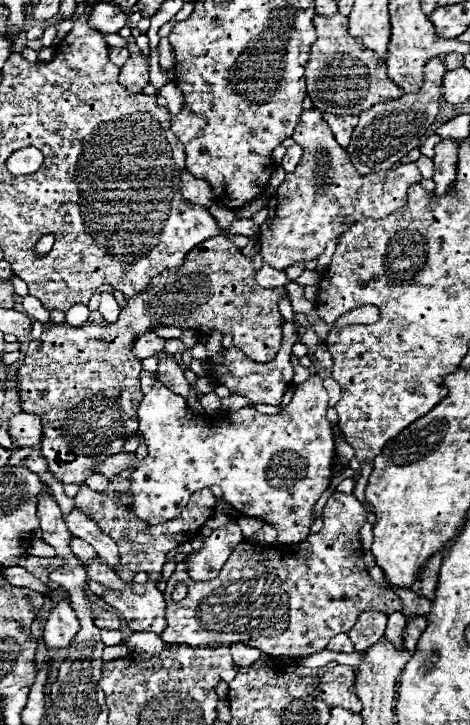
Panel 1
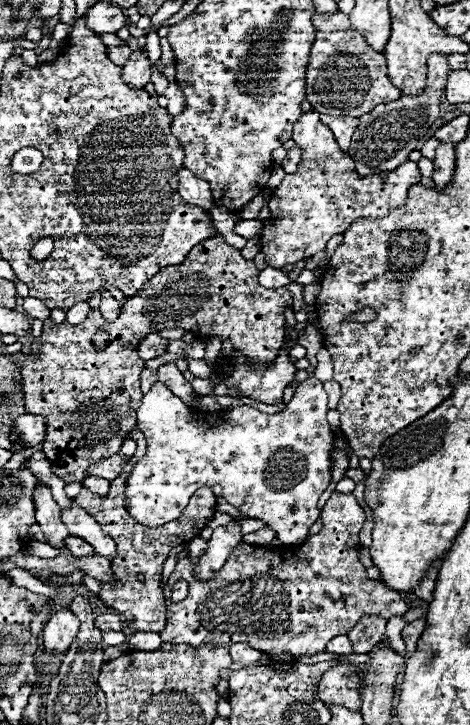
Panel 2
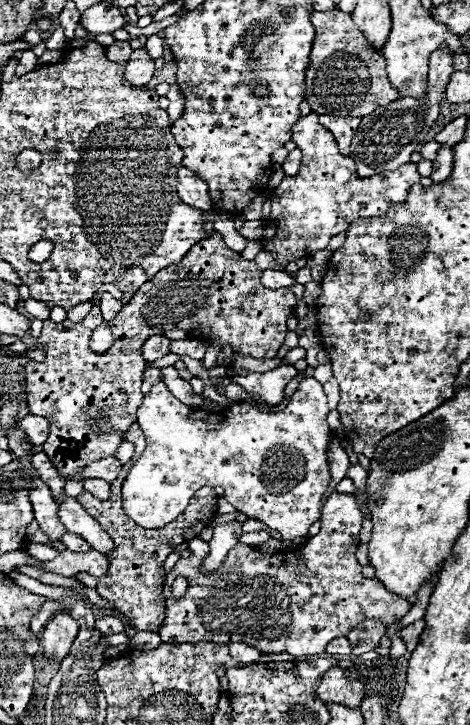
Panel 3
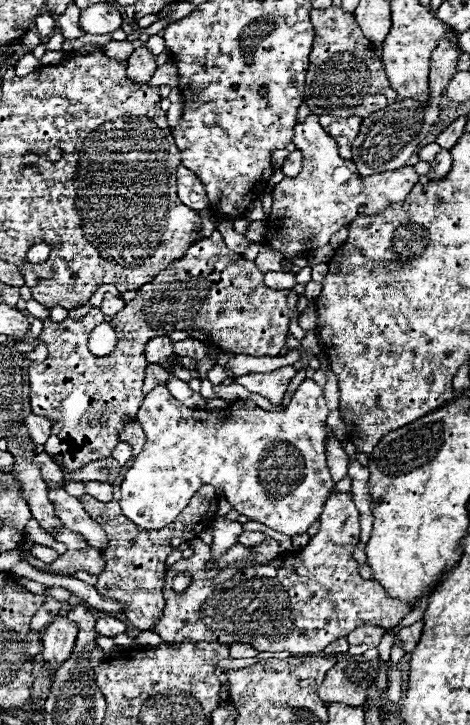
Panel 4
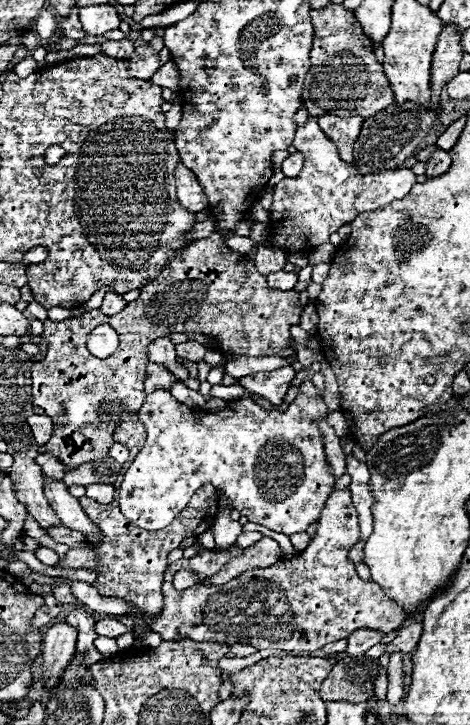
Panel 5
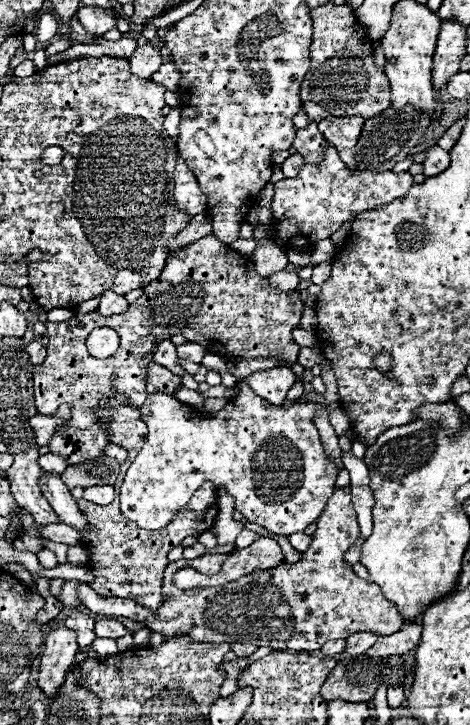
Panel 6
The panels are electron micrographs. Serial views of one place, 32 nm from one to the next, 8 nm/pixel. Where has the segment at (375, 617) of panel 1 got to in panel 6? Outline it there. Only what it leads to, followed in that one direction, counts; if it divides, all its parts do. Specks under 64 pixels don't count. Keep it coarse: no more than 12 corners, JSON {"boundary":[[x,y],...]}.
{"boundary":[[372,632],[346,640],[346,654],[364,654],[378,640]]}

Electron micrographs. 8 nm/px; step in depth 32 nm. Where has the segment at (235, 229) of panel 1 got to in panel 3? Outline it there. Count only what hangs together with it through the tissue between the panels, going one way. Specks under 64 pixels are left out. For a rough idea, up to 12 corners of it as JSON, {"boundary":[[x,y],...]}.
{"boundary":[[248,220],[240,234],[246,240],[262,240],[264,222]]}

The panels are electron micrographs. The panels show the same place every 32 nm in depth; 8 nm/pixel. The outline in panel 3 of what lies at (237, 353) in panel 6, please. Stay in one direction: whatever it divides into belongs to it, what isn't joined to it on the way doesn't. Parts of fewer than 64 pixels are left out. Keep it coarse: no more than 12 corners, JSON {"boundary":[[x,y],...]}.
{"boundary":[[220,232],[142,284],[106,354],[44,320],[28,408],[64,478],[116,452],[142,404],[148,336],[276,358],[290,288]]}

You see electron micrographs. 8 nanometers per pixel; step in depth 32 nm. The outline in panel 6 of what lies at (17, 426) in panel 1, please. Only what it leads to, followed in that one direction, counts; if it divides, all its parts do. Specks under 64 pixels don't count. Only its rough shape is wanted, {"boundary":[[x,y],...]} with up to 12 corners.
{"boundary":[[70,404],[56,414],[36,414],[30,426],[40,446],[70,420]]}

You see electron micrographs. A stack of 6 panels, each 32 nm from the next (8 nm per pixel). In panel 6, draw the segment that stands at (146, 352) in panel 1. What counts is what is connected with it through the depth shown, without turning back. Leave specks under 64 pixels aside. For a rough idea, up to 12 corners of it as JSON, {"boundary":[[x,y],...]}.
{"boundary":[[170,340],[158,342],[154,362],[182,376],[184,368],[178,362],[176,346]]}

